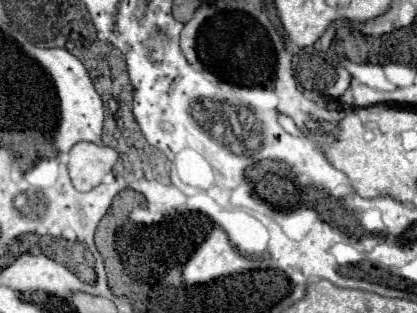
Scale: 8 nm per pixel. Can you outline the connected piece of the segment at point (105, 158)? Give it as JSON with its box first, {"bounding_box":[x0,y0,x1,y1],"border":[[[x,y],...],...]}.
{"bounding_box":[69,142,117,192],"border":[[[79,142],[69,150],[69,176],[77,190],[87,192],[101,184],[103,176],[111,172],[117,162],[117,152],[111,146]]]}

